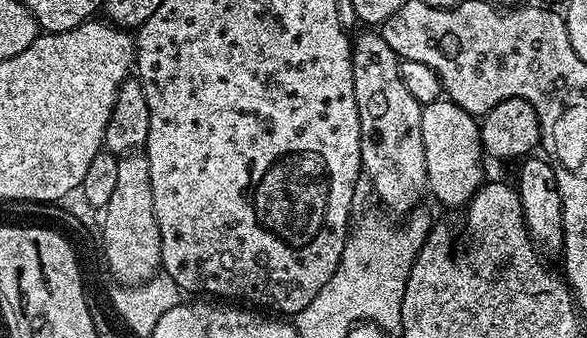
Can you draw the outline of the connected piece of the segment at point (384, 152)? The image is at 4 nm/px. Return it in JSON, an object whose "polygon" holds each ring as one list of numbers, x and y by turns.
{"polygon":[[362,30,353,37,350,53,352,54,352,86,356,94,356,106,360,114,360,154,365,179,370,179,378,200,391,213,409,214,419,207,418,199,428,192,426,167,424,166,424,134,420,134,422,105,408,94,404,82,400,79,400,58,384,42,381,31]]}

